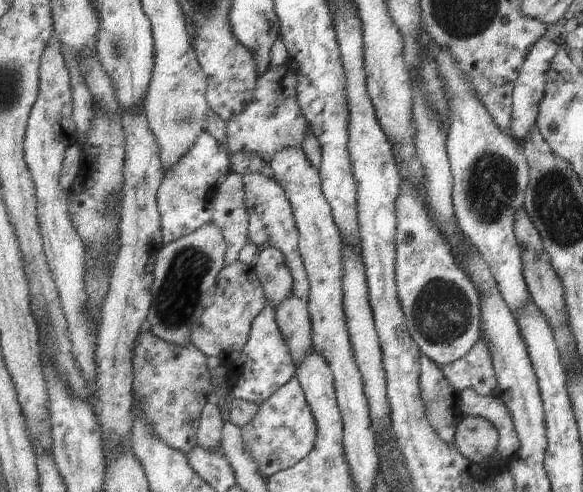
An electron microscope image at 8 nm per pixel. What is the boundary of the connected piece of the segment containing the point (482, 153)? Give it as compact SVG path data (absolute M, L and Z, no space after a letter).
M434 40L428 49L434 54L434 61L438 62L439 74L442 74L446 93L450 95L446 143L454 175L454 207L458 225L490 267L502 297L515 315L532 301L524 277L524 248L516 231L518 213L526 205L526 192L531 180L526 151L513 135L499 128L450 49L439 46Z

